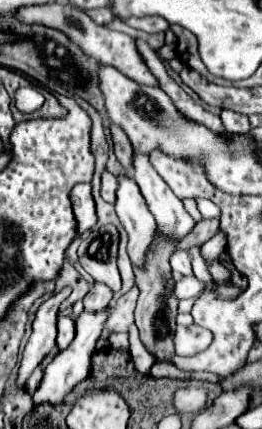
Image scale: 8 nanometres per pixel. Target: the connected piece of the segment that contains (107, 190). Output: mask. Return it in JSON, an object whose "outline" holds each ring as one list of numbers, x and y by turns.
{"outline":[[103,171,103,175,101,175,101,197,107,203,113,203,115,201,115,187,117,187,115,175,109,173,109,171]]}

